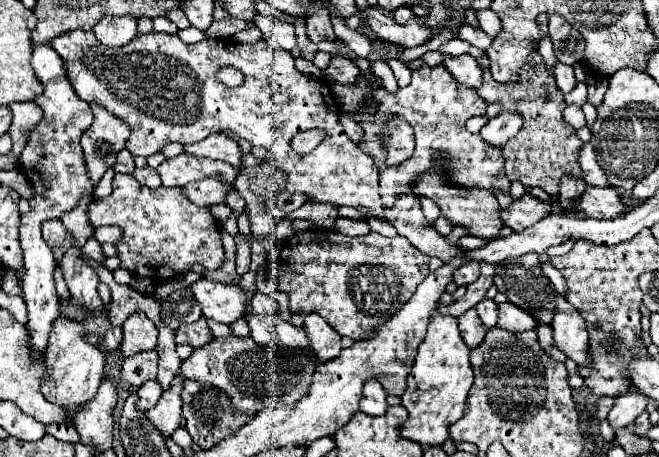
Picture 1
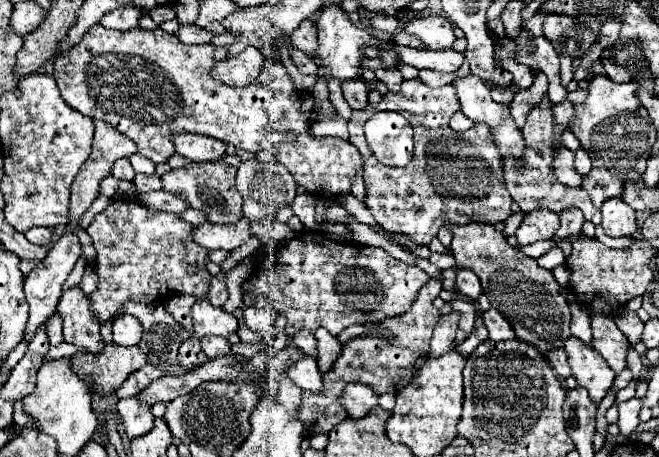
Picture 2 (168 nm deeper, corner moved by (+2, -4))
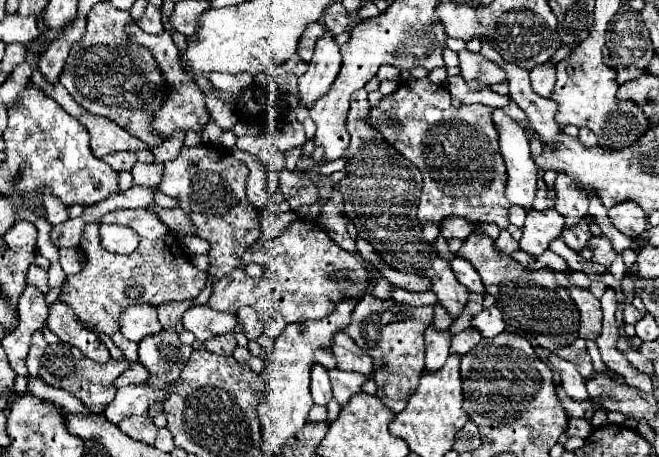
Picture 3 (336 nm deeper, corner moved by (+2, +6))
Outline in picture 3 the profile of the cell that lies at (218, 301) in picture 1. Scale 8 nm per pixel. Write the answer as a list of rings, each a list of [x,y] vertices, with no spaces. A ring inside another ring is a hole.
[[[209,305],[189,307],[181,321],[183,321],[185,331],[191,331],[197,341],[207,341],[213,335],[231,333],[237,325],[235,315],[213,311]]]

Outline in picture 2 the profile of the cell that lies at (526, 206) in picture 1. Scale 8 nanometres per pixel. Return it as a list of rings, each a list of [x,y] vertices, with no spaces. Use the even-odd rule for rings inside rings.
[[[531,211],[523,217],[515,237],[519,241],[519,247],[531,245],[535,241],[553,239],[555,231],[559,229],[559,217],[551,211]]]

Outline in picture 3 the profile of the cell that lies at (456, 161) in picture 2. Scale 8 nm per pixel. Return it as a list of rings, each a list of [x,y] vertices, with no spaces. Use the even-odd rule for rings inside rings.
[[[429,79],[421,81],[409,81],[401,83],[397,91],[391,95],[385,95],[377,107],[371,109],[367,121],[369,125],[381,125],[385,117],[397,117],[403,123],[403,133],[391,133],[387,127],[381,125],[381,133],[387,139],[389,145],[397,149],[405,159],[409,159],[423,175],[423,191],[421,191],[421,203],[417,205],[417,221],[419,227],[425,227],[425,223],[441,223],[445,217],[465,217],[471,223],[497,223],[501,229],[509,227],[509,199],[505,197],[505,185],[507,185],[507,171],[505,161],[499,153],[499,139],[495,125],[491,121],[491,109],[485,113],[485,127],[479,125],[479,111],[477,105],[455,109],[451,105],[451,95],[443,85],[435,85]]]

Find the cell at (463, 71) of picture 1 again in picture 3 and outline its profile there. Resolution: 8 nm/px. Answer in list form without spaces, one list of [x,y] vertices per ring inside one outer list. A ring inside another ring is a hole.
[[[499,107],[491,109],[491,119],[495,123],[501,155],[507,165],[507,177],[509,177],[507,179],[507,199],[513,205],[531,209],[539,169],[531,159],[527,133],[517,121],[507,117],[505,111]]]

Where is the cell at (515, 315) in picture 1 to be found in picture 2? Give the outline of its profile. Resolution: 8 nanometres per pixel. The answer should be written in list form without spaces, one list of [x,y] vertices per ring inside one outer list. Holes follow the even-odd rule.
[[[489,309],[489,311],[485,311],[481,317],[483,317],[483,323],[485,323],[487,331],[489,331],[489,339],[491,339],[491,341],[507,341],[507,339],[515,339],[511,325],[507,323],[507,319],[501,317],[499,311]]]

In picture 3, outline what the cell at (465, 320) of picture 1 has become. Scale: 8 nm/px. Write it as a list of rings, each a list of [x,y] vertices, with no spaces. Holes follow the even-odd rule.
[[[359,89],[357,93],[353,93],[347,117],[351,143],[345,149],[345,177],[339,181],[345,213],[355,223],[357,233],[367,239],[377,253],[385,255],[385,261],[391,263],[393,269],[401,273],[421,271],[423,277],[431,279],[439,305],[443,305],[449,315],[457,319],[467,305],[469,291],[453,277],[449,263],[437,257],[433,245],[427,243],[421,235],[423,231],[415,219],[415,209],[421,195],[421,173],[413,163],[401,157],[393,147],[389,147],[385,139],[365,121],[369,109],[371,105],[367,99],[367,91]]]

